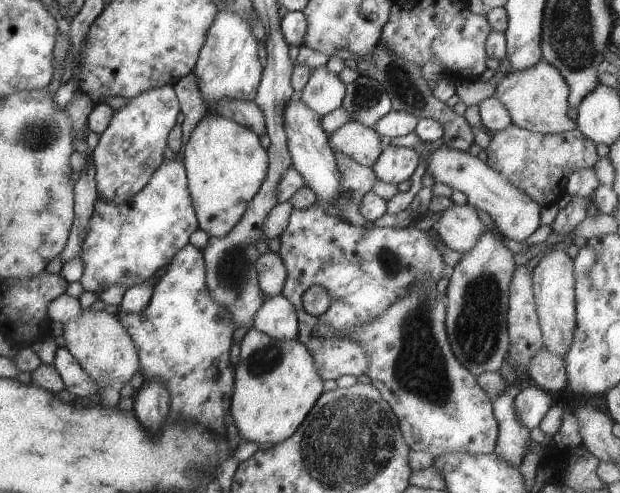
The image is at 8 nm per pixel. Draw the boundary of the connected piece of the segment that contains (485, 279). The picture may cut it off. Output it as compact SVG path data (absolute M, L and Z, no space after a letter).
M485 227L475 244L464 253L459 263L452 268L446 285L444 325L455 358L476 377L485 371L499 371L504 363L509 346L506 321L508 288L516 266L513 263L512 252Z

